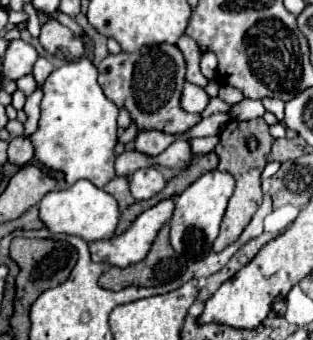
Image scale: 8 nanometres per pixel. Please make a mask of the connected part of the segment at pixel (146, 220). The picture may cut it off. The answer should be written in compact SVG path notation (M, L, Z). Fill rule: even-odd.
M172 199L160 201L152 209L144 211L130 229L126 229L122 235L112 237L108 241L94 241L90 243L90 253L94 263L108 263L114 267L128 267L132 263L138 263L146 257L150 251L150 245L154 243L158 231L164 223L170 221L174 213Z

